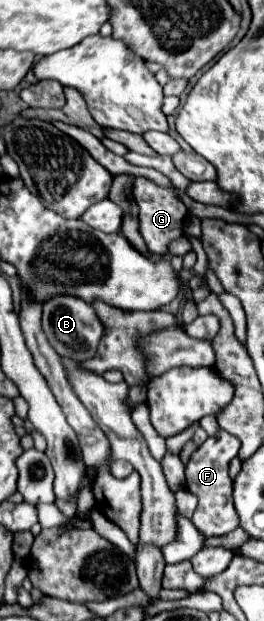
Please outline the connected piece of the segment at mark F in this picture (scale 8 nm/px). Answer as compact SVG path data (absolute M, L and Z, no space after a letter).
M218 431L216 435L208 437L198 451L192 455L190 463L186 465L186 487L190 493L198 497L198 507L192 515L192 523L206 535L226 535L234 531L240 523L236 509L234 509L234 499L232 499L232 479L228 475L230 461L238 455L240 441L226 431Z

